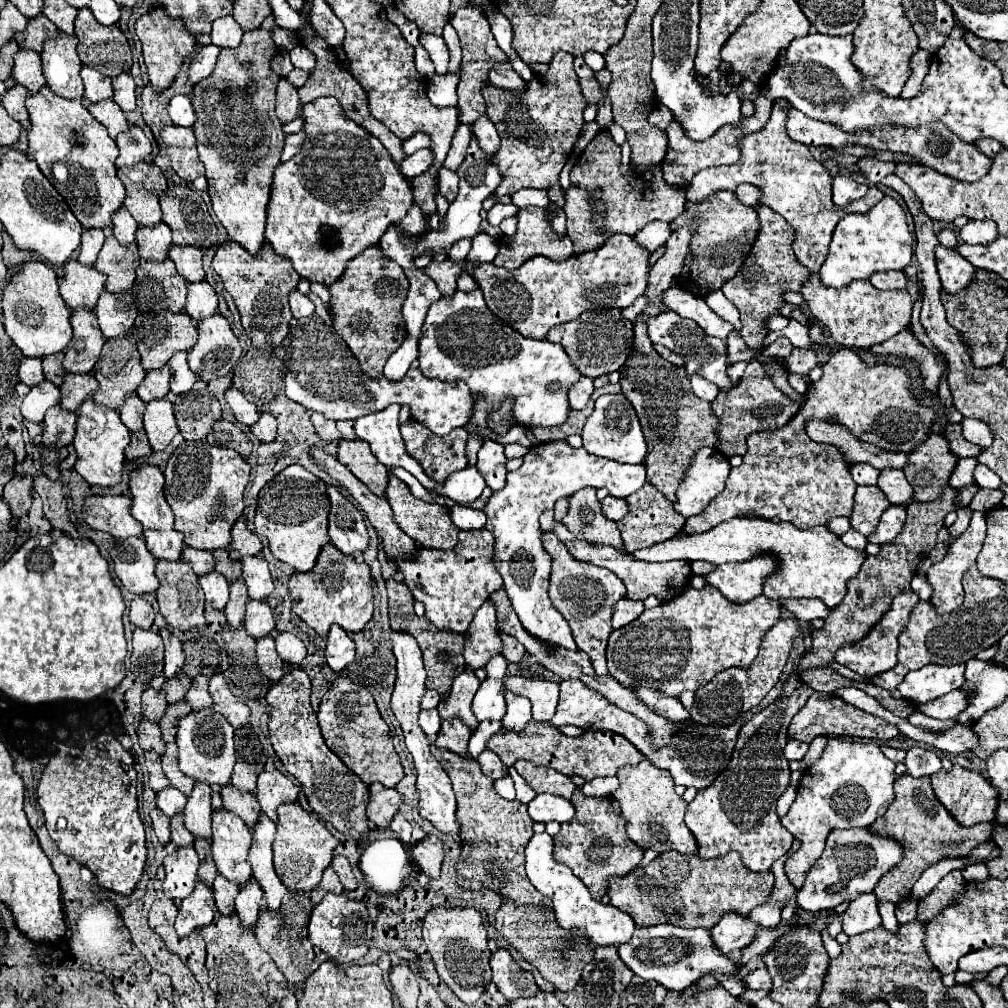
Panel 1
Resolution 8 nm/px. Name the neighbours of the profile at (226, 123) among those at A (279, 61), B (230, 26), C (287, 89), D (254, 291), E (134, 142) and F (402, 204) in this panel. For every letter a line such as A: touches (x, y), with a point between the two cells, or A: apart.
A: touches (270, 66)
B: touches (237, 45)
C: touches (275, 101)
D: touches (244, 247)
E: apart
F: touches (268, 200)

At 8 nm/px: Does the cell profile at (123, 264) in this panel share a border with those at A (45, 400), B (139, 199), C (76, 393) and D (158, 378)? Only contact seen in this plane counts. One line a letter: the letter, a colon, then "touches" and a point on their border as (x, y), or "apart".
A: apart
B: apart
C: apart
D: apart

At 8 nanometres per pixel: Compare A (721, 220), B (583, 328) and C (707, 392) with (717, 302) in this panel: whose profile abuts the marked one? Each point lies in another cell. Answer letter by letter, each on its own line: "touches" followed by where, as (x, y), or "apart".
A: touches (712, 291)
B: apart
C: apart

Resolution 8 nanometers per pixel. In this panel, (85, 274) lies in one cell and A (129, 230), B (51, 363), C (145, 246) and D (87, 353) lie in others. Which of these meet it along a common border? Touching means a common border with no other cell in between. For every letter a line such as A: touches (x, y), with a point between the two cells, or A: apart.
A: apart
B: apart
C: apart
D: touches (82, 306)

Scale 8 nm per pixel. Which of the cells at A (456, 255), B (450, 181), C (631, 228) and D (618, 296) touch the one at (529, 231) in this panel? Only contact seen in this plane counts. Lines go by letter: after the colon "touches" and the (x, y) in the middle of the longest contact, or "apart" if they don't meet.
A: apart
B: apart
C: touches (570, 241)
D: touches (529, 259)

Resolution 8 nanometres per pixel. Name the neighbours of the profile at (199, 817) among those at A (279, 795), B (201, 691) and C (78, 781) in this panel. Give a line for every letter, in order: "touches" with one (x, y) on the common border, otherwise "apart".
A: apart
B: apart
C: apart

